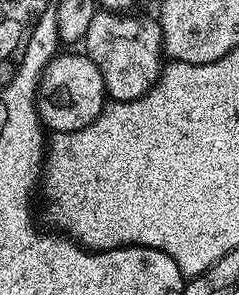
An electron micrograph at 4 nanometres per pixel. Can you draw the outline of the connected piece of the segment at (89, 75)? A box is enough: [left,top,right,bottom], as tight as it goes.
[38,50,106,133]

